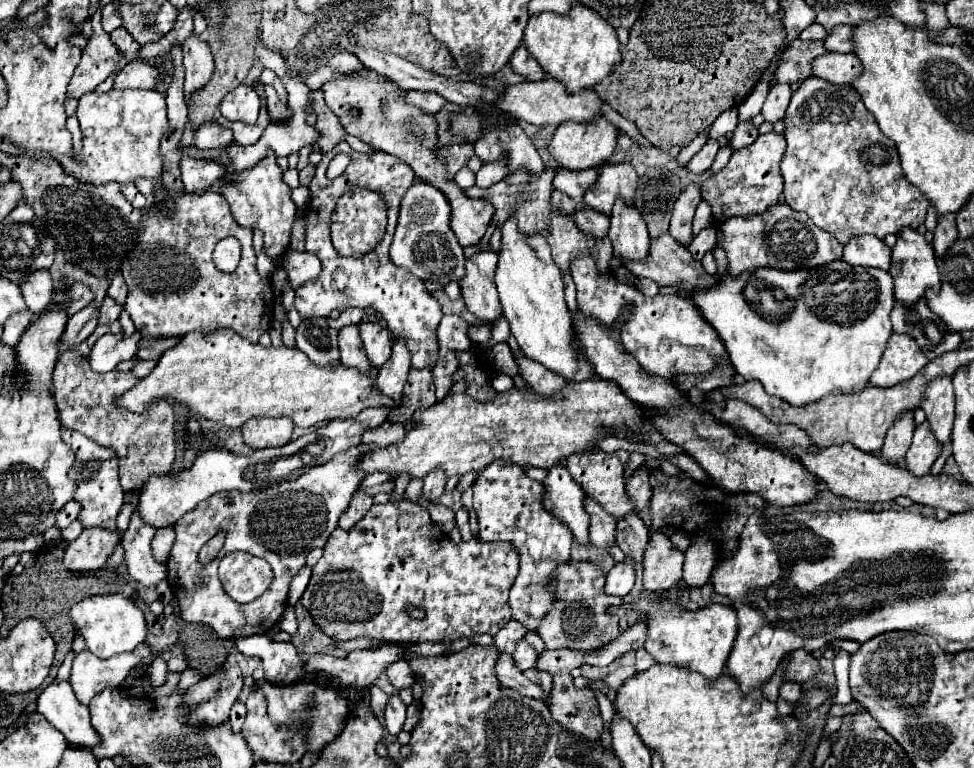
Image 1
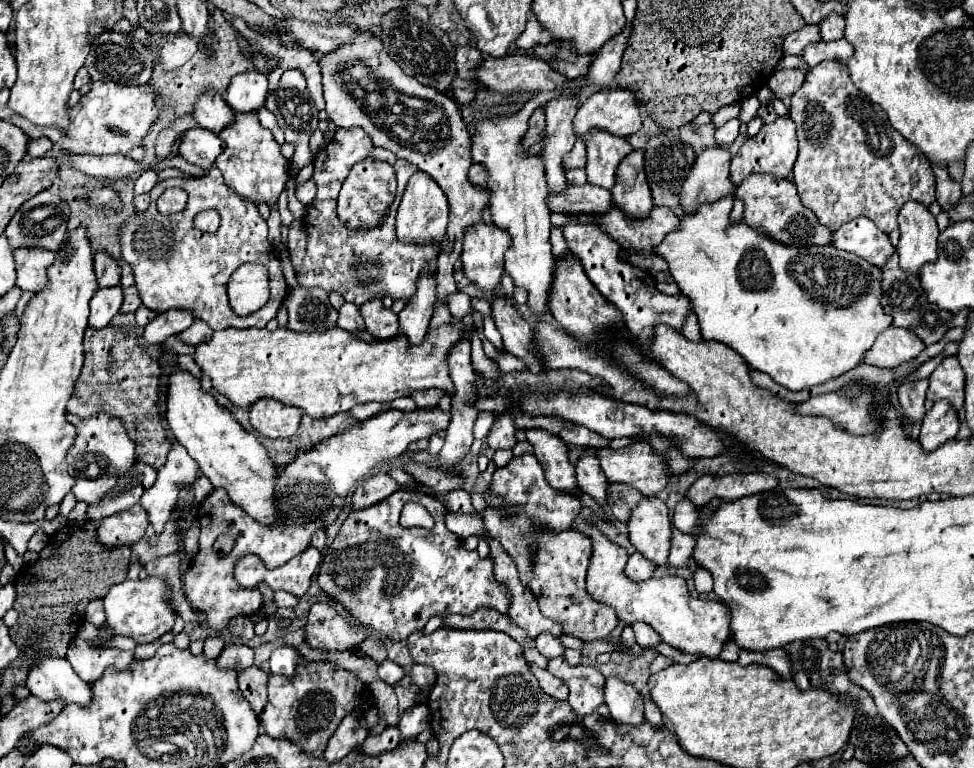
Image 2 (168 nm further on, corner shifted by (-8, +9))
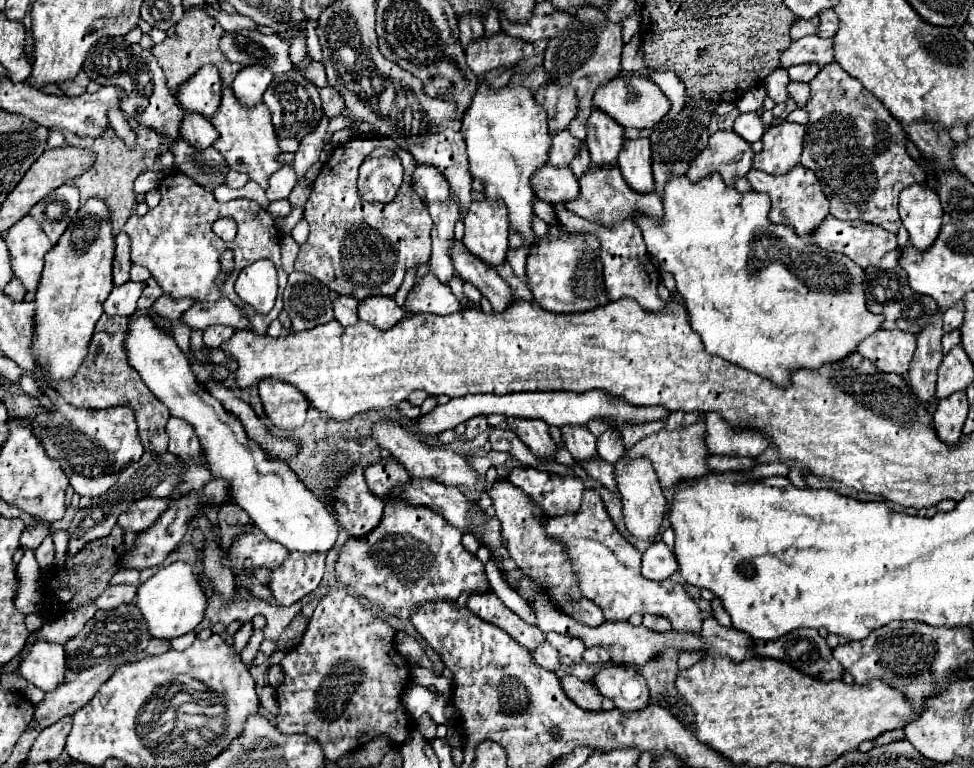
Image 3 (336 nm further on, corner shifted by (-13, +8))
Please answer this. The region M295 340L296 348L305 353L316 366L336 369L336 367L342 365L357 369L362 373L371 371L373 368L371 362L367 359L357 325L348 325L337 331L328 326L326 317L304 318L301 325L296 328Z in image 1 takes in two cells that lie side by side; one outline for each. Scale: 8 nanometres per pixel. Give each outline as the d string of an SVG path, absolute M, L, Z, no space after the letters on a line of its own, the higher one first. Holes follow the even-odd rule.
M326 317L302 319L296 328L296 348L319 367L340 366L338 331L328 326Z
M348 325L338 330L338 346L340 365L357 369L362 373L372 370L373 367L367 359L357 325Z

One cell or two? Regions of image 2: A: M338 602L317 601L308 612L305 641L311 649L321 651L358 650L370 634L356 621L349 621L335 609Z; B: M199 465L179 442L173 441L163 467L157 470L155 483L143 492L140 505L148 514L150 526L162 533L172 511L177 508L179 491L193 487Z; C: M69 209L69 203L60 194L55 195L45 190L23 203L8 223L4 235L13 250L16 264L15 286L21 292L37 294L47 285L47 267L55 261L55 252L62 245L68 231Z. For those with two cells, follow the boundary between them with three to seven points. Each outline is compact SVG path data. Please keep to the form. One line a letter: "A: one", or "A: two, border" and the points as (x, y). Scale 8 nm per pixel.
A: one
B: one
C: two, border (13, 250), (23, 246), (42, 247), (54, 252)

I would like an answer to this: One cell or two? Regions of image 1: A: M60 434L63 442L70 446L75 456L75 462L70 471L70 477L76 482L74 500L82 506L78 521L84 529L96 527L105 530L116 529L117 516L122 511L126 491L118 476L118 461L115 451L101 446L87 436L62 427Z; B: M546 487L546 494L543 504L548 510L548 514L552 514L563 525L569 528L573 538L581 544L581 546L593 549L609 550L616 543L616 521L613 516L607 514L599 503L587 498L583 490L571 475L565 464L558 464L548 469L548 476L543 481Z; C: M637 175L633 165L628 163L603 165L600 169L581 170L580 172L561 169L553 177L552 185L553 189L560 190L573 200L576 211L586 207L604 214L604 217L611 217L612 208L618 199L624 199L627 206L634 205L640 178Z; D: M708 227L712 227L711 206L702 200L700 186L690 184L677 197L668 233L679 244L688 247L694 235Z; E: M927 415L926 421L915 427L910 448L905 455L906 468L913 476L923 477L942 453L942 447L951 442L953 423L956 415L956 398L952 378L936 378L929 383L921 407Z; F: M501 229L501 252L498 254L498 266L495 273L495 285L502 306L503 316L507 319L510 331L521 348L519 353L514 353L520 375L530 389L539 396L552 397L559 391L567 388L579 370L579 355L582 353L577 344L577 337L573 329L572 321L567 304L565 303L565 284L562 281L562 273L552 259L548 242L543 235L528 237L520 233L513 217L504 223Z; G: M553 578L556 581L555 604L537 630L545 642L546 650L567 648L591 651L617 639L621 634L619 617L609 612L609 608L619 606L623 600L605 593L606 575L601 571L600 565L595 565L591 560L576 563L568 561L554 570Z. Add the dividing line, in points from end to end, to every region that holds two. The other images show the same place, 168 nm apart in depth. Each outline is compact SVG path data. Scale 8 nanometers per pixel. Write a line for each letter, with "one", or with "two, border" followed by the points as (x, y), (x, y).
A: one
B: two, border (585, 496), (583, 504), (589, 516), (588, 539), (591, 546)
C: two, border (599, 169), (596, 182), (583, 195), (583, 203), (586, 206)
D: two, border (701, 198), (692, 217), (691, 228), (693, 235)
E: two, border (927, 421), (932, 434), (941, 447)
F: two, border (520, 352), (527, 358), (542, 363), (551, 371), (570, 381)
G: one

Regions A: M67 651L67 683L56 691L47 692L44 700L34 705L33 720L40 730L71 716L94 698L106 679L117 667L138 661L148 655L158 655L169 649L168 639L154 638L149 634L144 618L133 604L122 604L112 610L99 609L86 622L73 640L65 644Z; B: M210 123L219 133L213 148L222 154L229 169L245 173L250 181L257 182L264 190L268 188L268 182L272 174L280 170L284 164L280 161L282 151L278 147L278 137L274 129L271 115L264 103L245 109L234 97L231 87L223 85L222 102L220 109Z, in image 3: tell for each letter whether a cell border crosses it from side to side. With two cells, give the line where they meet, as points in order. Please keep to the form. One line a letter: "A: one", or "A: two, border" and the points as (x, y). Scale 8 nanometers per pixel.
A: one
B: one

